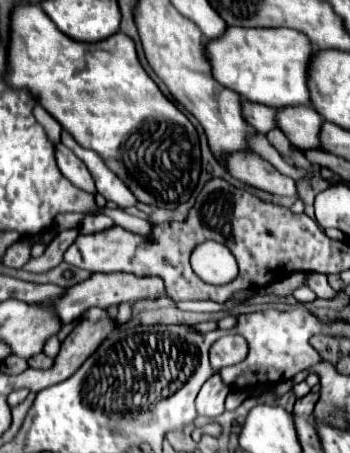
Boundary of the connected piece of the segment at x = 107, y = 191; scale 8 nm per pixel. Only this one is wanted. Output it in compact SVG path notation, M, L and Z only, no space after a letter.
M67 131L61 133L61 143L67 145L87 165L87 169L91 171L93 181L97 185L97 193L101 193L107 201L113 201L121 209L137 205L137 199L131 193L131 189L127 189L127 185L105 165L101 155L97 155L95 151L83 149Z

